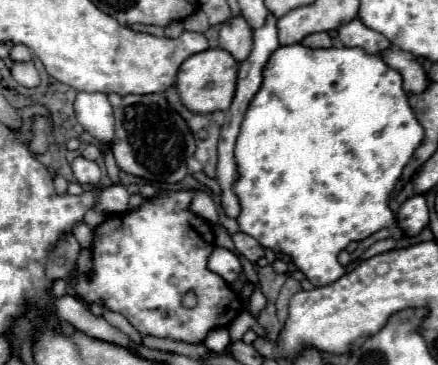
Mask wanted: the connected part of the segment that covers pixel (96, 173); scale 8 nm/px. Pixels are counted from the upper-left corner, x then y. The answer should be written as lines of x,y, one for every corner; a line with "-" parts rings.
79,156
73,160
71,164
73,168
73,176
79,184
99,184
99,178
101,178
101,170
95,162

